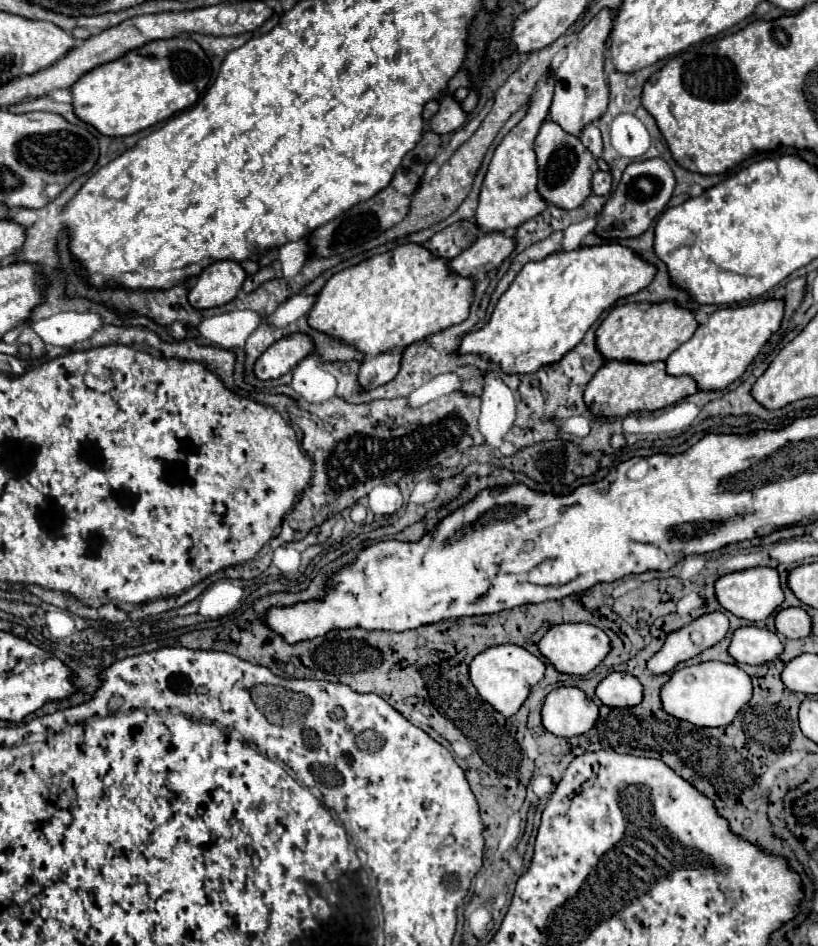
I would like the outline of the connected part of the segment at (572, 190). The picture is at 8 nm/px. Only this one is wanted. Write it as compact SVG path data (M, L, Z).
M549 118L541 126L535 138L535 154L539 164L539 180L537 192L547 204L555 204L561 210L579 208L585 198L591 194L591 178L599 170L593 154L581 144L579 138L563 132L555 122Z

